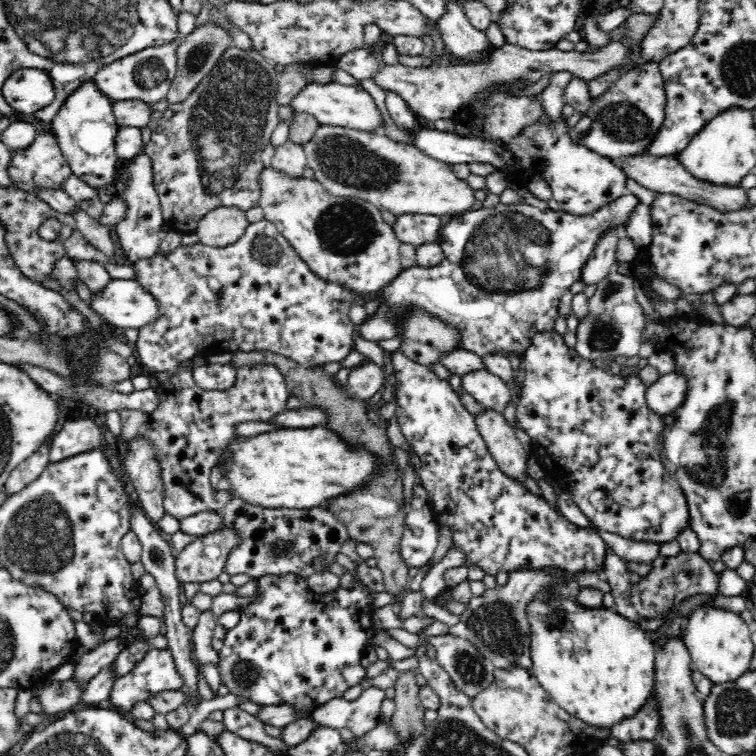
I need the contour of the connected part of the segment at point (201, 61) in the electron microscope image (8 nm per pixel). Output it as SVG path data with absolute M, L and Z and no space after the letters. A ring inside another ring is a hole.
M214 19L198 24L193 32L180 38L175 50L177 71L167 92L167 102L172 104L182 102L189 92L194 90L194 87L220 62L222 54L233 45L233 32Z

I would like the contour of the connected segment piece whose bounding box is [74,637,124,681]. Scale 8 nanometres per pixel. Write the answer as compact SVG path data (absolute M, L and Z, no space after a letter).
M119 637L108 638L95 649L83 653L74 662L76 679L88 681L96 676L106 665L114 663L115 658L123 651L124 645Z

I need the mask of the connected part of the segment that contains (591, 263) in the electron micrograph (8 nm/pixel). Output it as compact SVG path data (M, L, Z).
M608 228L606 234L602 234L602 238L598 238L598 244L592 249L592 254L581 273L581 279L585 285L597 284L614 271L617 264L615 254L621 235L622 229Z

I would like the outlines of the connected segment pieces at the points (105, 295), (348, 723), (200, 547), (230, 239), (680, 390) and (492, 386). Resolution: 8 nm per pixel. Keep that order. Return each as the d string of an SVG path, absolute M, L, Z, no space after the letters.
M111 279L87 304L104 322L120 328L139 329L158 315L152 295L134 280Z
M370 687L352 701L342 699L341 696L324 701L322 706L311 710L309 717L332 729L348 728L360 741L384 718L380 711L383 698L384 690Z
M231 528L196 538L175 555L176 578L182 585L218 580L225 571L226 553L238 541L237 534Z
M218 207L206 213L196 227L198 241L214 248L224 248L238 242L249 226L242 211L235 207Z
M680 372L664 374L654 384L647 387L648 407L661 415L672 414L688 398L689 379Z
M472 370L461 376L463 387L480 405L502 412L510 392L501 378L486 370Z

